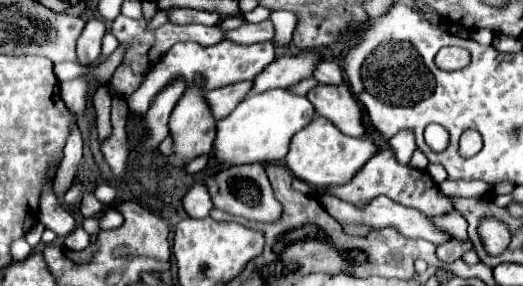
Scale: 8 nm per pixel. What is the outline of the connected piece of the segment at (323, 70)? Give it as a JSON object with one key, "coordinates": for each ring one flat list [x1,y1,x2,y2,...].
{"coordinates":[[321,62,317,66,317,72,313,74,321,84,343,84,345,82,345,74,341,70,341,66,337,62]]}

